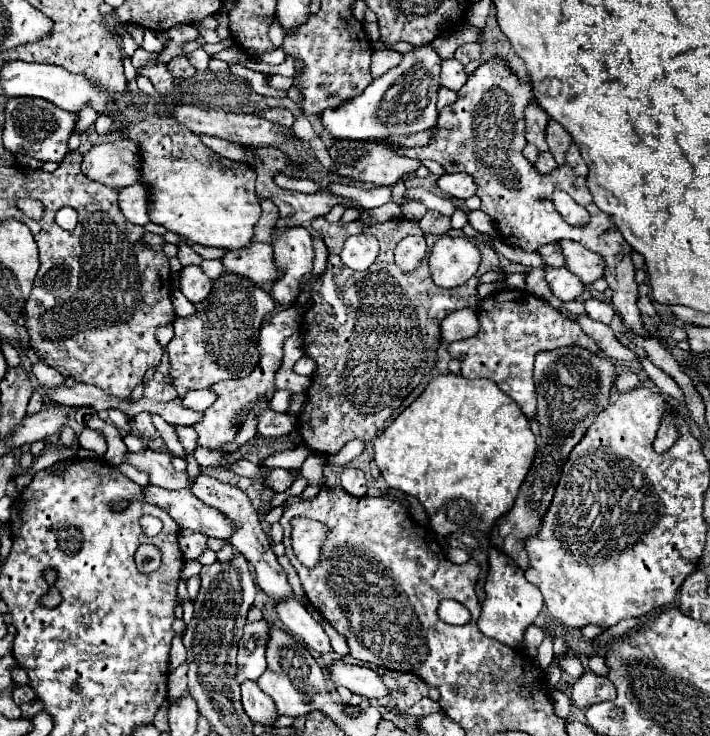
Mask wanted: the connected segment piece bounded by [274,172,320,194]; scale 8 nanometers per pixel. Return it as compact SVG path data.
M276 172L278 178L274 178L274 182L280 186L280 188L286 188L286 190L296 190L296 192L304 192L304 194L312 194L316 190L320 190L320 186L314 182L314 180L306 180L306 178L288 178L284 176L282 172Z

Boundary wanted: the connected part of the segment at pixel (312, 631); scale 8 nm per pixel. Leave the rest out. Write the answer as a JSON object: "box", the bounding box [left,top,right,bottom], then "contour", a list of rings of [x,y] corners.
{"box":[276,600,332,654],"contour":[[[286,600],[284,604],[278,604],[276,610],[290,634],[302,638],[318,654],[332,652],[332,646],[330,646],[330,640],[328,640],[324,628],[308,614],[308,610],[302,604],[298,604],[294,600]]]}

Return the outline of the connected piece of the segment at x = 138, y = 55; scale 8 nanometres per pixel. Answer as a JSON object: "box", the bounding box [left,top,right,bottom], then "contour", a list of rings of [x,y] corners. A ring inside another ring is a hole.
{"box":[132,48,156,68],"contour":[[[138,48],[138,50],[134,52],[134,56],[132,56],[132,64],[134,64],[134,68],[154,66],[154,58],[156,58],[156,54],[150,54],[150,52],[146,52],[146,50]]]}

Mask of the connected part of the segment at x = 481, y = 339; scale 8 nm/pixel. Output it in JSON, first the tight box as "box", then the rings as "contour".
{"box":[448,290,600,420],"contour":[[[498,290],[478,304],[480,330],[468,340],[460,340],[448,346],[452,358],[460,360],[460,374],[464,378],[488,378],[498,384],[502,392],[518,402],[522,412],[534,420],[536,418],[536,392],[534,392],[534,356],[538,352],[548,352],[566,346],[580,346],[592,354],[600,354],[598,344],[584,334],[584,330],[560,316],[546,300],[534,296],[528,290]]]}

